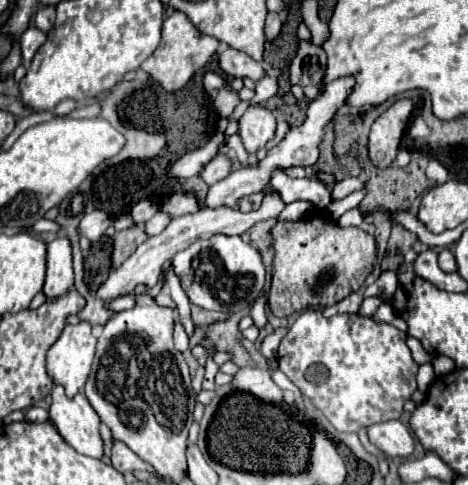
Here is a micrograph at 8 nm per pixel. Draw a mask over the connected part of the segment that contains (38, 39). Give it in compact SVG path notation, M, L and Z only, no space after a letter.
M29 25L29 27L25 29L25 33L21 35L21 41L19 41L23 65L29 65L29 63L31 63L35 51L45 43L45 39L47 39L47 35L45 35L43 31L39 31L35 25Z

